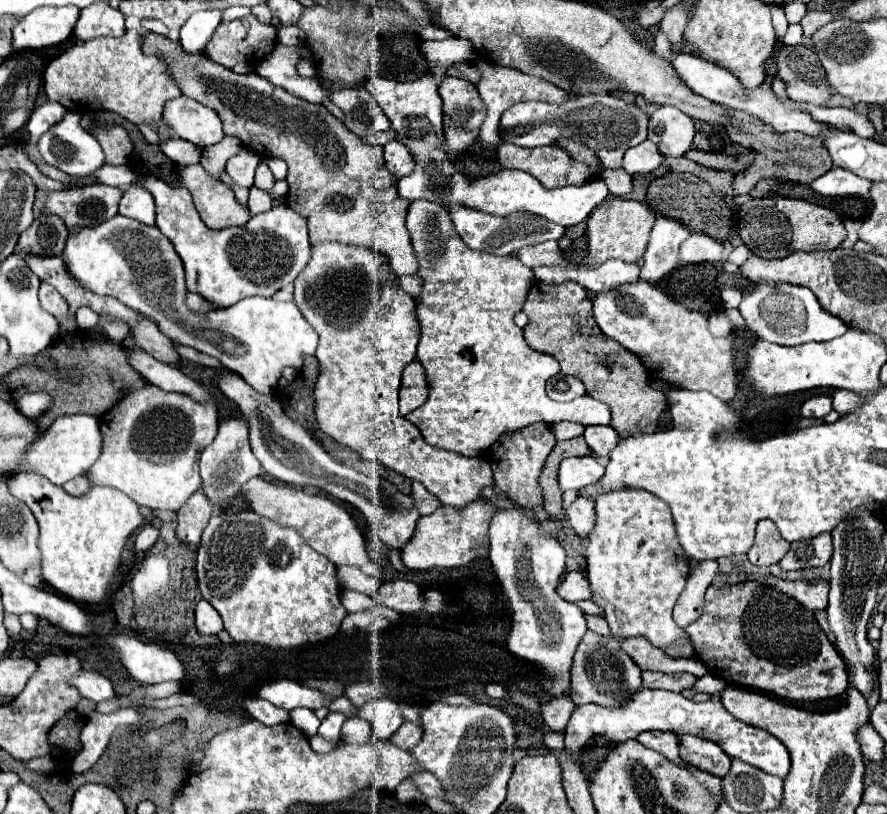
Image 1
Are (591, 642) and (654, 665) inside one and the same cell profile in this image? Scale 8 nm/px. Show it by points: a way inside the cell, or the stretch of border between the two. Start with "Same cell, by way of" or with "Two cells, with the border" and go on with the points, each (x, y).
Two cells, with the border (619, 638), (622, 649), (632, 657), (634, 663), (643, 672)

